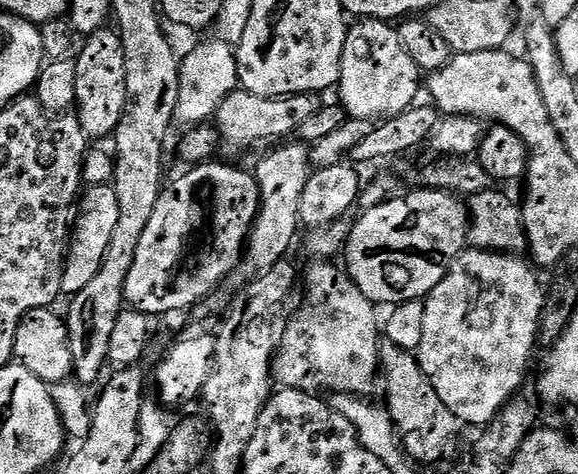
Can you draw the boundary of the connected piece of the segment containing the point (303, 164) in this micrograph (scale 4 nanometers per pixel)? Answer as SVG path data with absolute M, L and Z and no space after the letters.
M285 143L269 154L255 168L257 186L261 192L261 208L253 229L249 232L247 248L243 254L243 270L249 279L272 269L290 256L289 248L297 237L301 225L299 203L303 199L303 187L311 172L311 153L304 144Z

